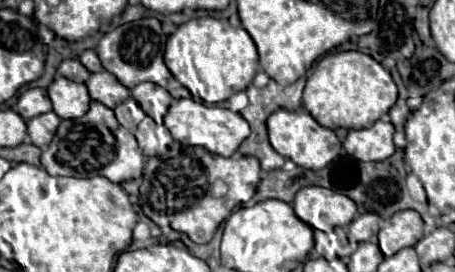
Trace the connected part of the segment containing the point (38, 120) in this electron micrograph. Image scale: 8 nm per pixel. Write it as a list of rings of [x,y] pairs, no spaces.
[[[54,111],[30,119],[30,121],[28,121],[28,137],[30,137],[30,141],[32,141],[36,147],[46,149],[48,143],[52,141],[52,137],[56,135],[58,123],[60,123],[60,117],[56,117]]]

